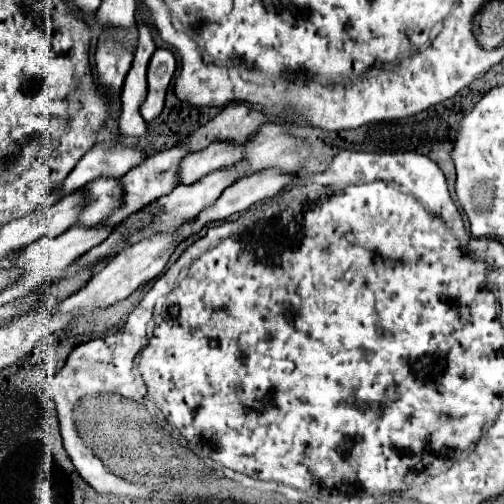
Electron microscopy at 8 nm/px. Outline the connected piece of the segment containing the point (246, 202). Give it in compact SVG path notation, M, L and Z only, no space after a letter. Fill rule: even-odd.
M270 169L236 181L216 199L216 203L208 205L200 215L194 217L194 233L200 233L200 229L212 221L224 221L236 213L244 213L254 203L274 197L280 189L284 189L290 183L290 179L292 175L284 175L278 169Z

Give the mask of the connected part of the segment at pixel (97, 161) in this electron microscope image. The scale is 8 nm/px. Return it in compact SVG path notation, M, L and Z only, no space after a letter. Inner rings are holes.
M96 143L78 161L76 169L72 169L70 175L64 179L64 183L60 185L60 197L70 195L82 189L86 183L100 179L100 177L118 179L124 173L128 173L128 169L138 165L140 161L144 161L144 153L136 149L128 149L122 143L118 143L116 147L108 147L106 143L104 145Z

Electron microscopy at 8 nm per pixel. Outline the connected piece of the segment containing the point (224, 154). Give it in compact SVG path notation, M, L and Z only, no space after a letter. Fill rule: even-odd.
M212 143L204 151L186 155L176 171L178 185L192 185L206 177L208 173L220 171L224 167L234 165L242 159L242 147L238 145L226 145L226 143Z

